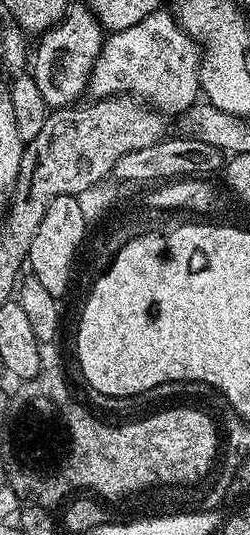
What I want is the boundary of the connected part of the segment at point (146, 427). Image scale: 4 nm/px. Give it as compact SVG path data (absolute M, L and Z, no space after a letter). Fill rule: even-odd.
M39 372L42 380L25 381L30 386L30 392L42 392L42 396L46 396L46 400L50 400L50 404L58 404L58 412L62 412L62 420L66 420L66 424L70 424L70 432L74 432L74 452L70 452L70 464L66 464L66 484L81 484L87 493L93 494L98 498L107 496L110 500L122 500L125 496L134 496L137 492L146 492L149 488L174 488L177 484L198 484L210 472L210 467L214 464L214 459L220 456L220 428L214 425L214 420L206 412L201 412L198 408L166 408L163 412L159 410L151 411L146 414L143 420L134 420L131 424L105 424L98 416L93 416L88 409L85 408L83 401L75 396L70 400L71 396L66 396L67 388L71 387L71 381L68 379L67 373L61 376L44 376Z

